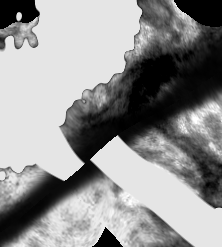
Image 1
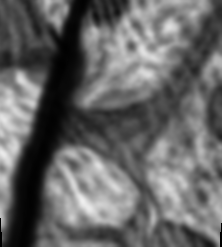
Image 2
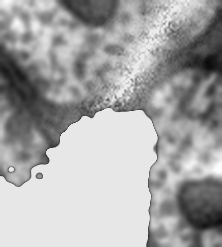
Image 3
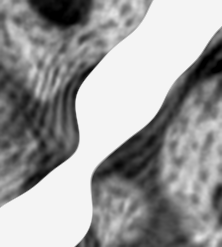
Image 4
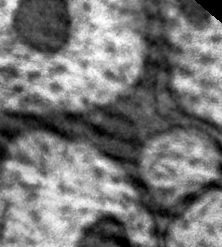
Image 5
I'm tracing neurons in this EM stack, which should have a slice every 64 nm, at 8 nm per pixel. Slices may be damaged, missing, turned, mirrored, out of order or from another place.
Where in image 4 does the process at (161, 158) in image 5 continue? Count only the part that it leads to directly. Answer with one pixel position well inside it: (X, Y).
(116, 213)

